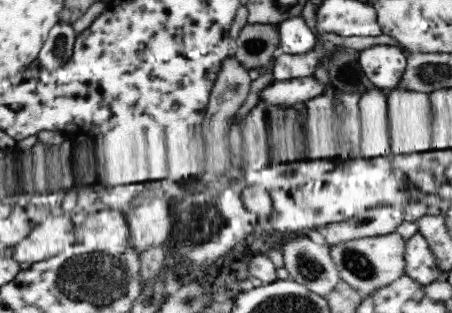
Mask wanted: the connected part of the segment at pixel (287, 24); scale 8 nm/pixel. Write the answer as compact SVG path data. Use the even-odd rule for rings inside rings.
M302 16L289 18L277 24L279 52L302 54L313 49L318 42L316 34L306 25Z

